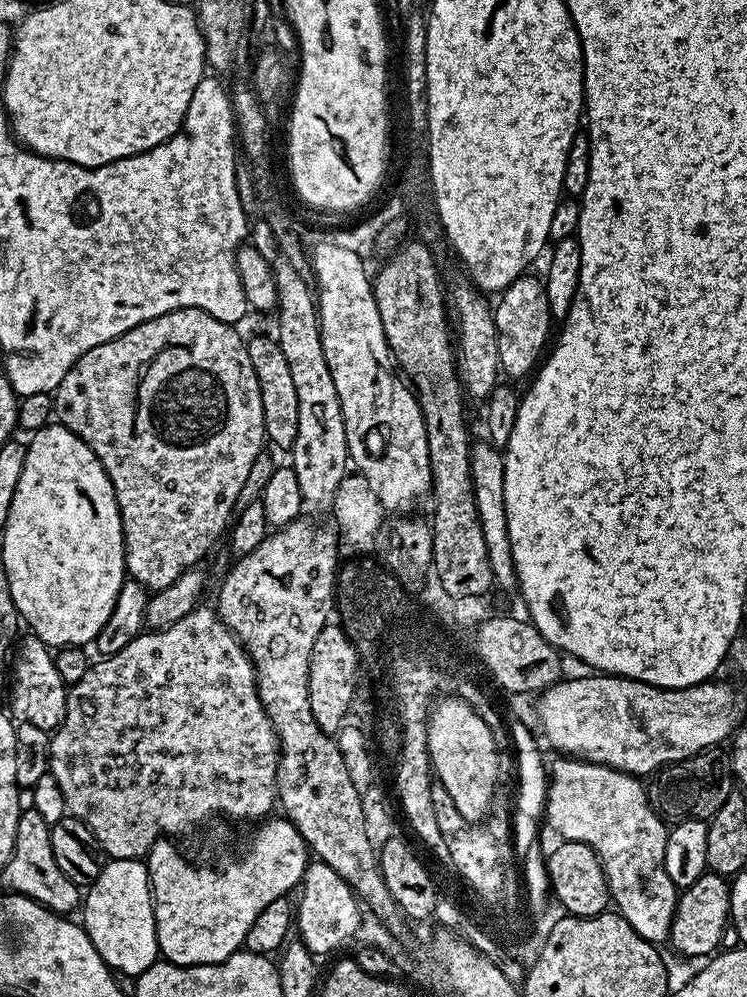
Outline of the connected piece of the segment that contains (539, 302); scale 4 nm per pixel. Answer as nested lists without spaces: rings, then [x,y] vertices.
[[[532,275],[519,276],[509,288],[499,293],[497,300],[500,301],[495,301],[494,304],[500,372],[505,377],[506,375],[524,376],[541,363],[546,352],[544,343],[548,340],[548,331],[554,327],[552,311],[544,289],[544,280]]]

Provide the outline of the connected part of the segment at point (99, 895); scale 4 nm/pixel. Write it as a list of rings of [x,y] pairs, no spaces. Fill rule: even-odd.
[[[109,859],[102,874],[87,885],[82,900],[83,912],[82,927],[113,973],[125,972],[130,978],[137,978],[158,960],[152,887],[148,881],[148,866],[143,859]]]

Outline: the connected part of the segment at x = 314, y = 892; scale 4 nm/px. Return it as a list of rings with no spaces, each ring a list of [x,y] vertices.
[[[313,859],[299,885],[300,904],[294,908],[294,928],[299,939],[317,957],[328,954],[361,931],[362,904],[352,888],[330,866]]]

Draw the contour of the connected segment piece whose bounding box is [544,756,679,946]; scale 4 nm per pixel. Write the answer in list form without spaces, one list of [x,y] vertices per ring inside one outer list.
[[[570,756],[556,759],[558,760],[552,766],[550,764],[550,781],[544,800],[546,824],[560,831],[565,840],[582,842],[594,850],[603,866],[609,897],[615,909],[626,918],[639,936],[654,945],[663,945],[663,940],[665,943],[671,935],[679,891],[663,868],[668,828],[650,803],[645,785],[643,788],[643,783],[631,773],[618,771],[604,764],[593,764],[592,761]]]

